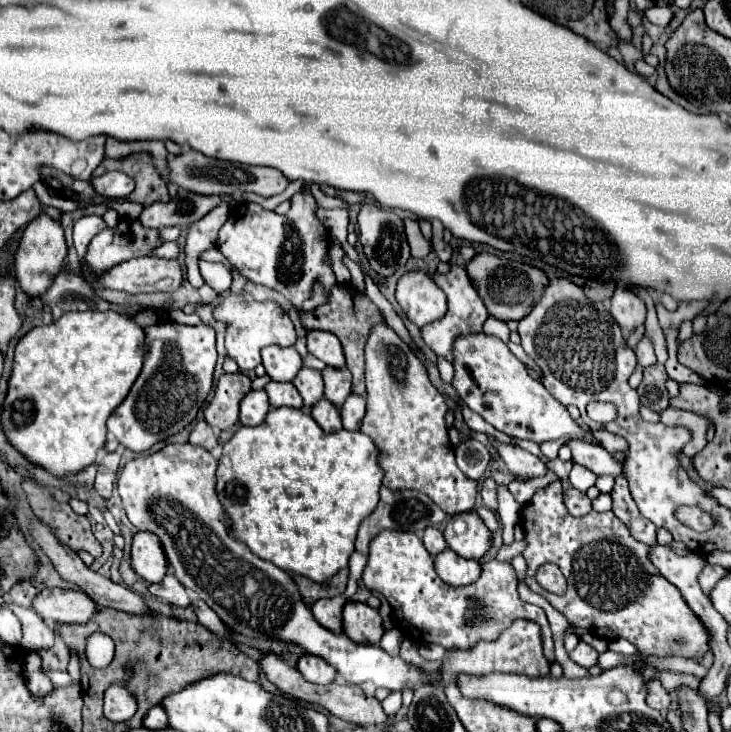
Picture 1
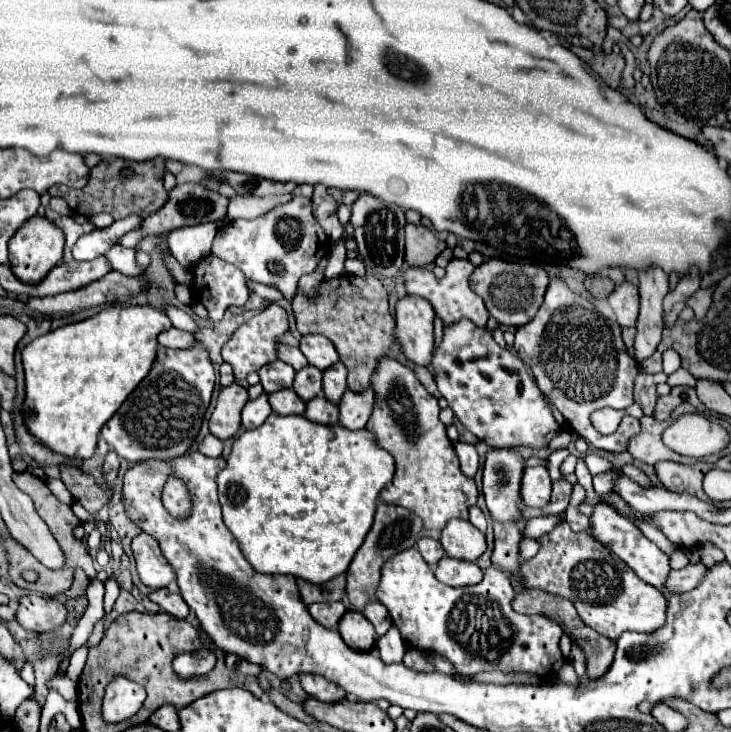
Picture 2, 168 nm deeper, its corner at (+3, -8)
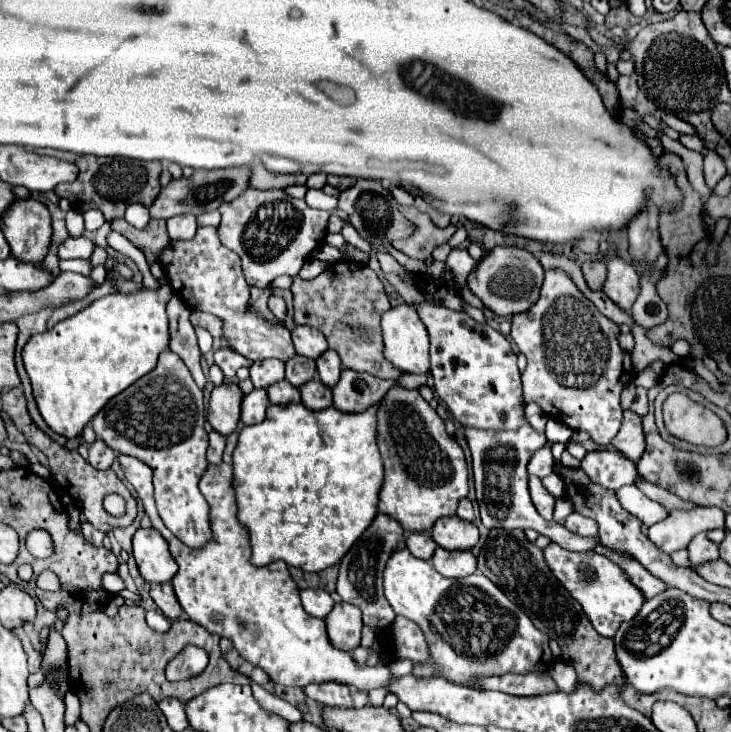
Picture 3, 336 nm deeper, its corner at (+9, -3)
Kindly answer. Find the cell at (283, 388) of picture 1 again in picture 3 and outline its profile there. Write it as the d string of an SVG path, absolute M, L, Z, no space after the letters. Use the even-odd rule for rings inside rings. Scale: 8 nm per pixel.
M277 381L269 389L269 401L277 405L289 405L289 403L301 403L301 393L297 387L293 387L289 381Z

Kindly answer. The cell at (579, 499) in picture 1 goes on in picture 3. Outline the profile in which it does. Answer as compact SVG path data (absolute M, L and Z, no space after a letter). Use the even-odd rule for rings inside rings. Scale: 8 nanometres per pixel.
M571 513L565 521L565 527L571 531L571 533L577 533L581 537L597 537L597 523L585 515L579 515L579 513Z

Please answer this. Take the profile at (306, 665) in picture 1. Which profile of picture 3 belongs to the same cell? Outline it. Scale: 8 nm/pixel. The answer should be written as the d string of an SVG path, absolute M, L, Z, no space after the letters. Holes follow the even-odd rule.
M335 681L321 683L321 685L307 685L303 691L307 697L321 703L323 707L353 707L349 687Z

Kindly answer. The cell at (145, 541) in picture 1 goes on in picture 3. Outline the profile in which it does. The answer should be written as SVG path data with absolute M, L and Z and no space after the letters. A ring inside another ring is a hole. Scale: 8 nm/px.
M137 529L133 535L133 557L137 561L139 573L147 583L169 583L177 573L177 563L169 553L167 541L157 529Z

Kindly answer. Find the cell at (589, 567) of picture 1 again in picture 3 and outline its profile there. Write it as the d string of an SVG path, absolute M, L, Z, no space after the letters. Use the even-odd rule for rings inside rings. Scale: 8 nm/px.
M551 543L545 551L545 559L549 569L553 569L553 575L565 585L565 589L571 593L575 601L585 607L585 613L589 621L593 623L595 631L603 637L613 637L619 629L621 621L629 621L635 617L643 605L641 591L627 579L627 575L607 557L597 555L593 551L585 553L571 553L567 549L561 549L557 543Z

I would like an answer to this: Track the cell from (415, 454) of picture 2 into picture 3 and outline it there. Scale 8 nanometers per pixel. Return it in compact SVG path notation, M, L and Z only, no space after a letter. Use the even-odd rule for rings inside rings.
M393 387L381 399L377 445L385 465L385 479L379 491L381 513L399 521L405 531L429 531L439 517L455 515L459 499L467 497L469 491L465 455L419 391Z

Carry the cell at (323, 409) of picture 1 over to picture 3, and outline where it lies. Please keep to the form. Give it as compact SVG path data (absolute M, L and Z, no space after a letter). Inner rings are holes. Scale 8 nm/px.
M319 379L307 381L299 387L301 397L303 397L303 405L317 411L317 409L325 409L333 405L333 393L327 385L323 385Z

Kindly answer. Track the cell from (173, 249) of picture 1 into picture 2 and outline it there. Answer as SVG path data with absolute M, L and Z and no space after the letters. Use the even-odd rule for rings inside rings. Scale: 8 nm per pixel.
M113 246L109 252L107 252L107 258L111 262L111 266L127 276L139 276L145 272L145 268L141 268L135 260L137 256L137 250L135 248L123 248L123 246Z

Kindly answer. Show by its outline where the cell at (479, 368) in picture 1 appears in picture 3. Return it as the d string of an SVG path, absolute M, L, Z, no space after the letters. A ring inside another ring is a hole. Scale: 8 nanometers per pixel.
M421 301L413 305L423 325L427 327L431 349L431 375L435 379L435 393L447 405L451 415L463 427L475 429L517 429L517 425L525 423L525 403L521 401L521 377L517 369L517 353L511 343L487 323L477 323L463 311L453 311L445 305L437 305L433 301Z

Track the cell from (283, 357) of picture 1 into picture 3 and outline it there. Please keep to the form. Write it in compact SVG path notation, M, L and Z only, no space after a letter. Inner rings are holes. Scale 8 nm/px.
M265 359L255 361L251 365L251 381L255 387L269 387L277 381L285 379L285 363L279 359Z

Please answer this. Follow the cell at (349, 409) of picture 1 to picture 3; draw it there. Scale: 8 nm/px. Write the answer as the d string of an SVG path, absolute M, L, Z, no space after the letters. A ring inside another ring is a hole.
M343 369L339 383L333 387L333 405L345 413L359 413L379 403L393 385L419 389L427 385L427 375L401 375L399 379L377 379L369 373Z

